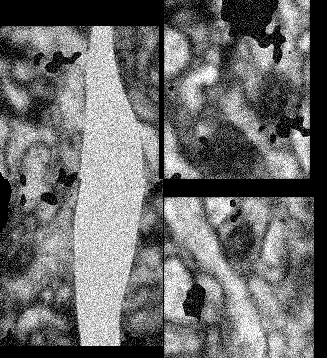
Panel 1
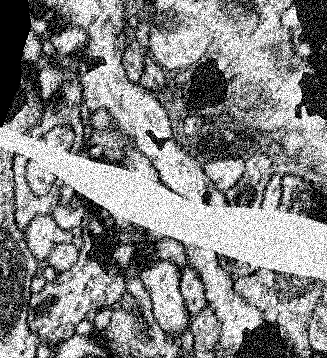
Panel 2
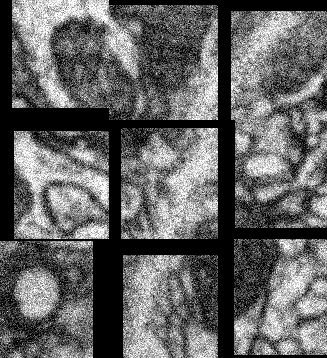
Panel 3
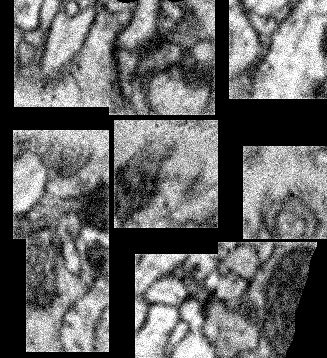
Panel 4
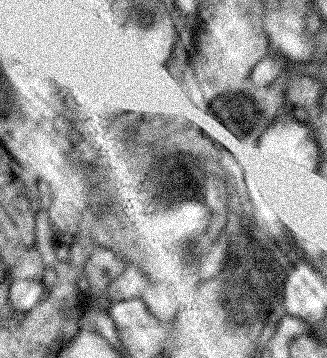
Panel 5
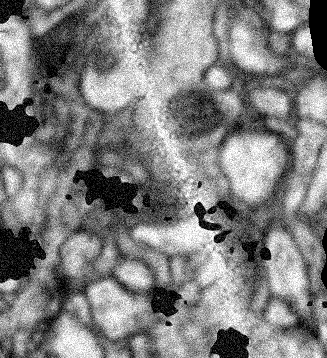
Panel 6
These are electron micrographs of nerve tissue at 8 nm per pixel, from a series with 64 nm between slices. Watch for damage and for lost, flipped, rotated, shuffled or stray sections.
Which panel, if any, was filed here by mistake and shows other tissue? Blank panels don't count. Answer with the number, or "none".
3

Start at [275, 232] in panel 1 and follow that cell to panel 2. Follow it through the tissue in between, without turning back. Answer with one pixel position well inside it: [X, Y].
[270, 203]

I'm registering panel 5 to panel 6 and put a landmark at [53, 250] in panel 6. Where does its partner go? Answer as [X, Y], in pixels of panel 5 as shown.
[79, 264]

